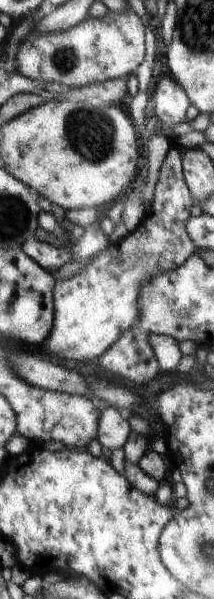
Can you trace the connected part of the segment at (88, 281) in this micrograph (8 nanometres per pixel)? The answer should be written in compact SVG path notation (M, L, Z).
M171 147L159 169L159 179L155 186L153 201L142 223L116 244L105 247L81 273L71 279L55 278L52 292L54 298L54 319L52 332L41 344L47 354L55 354L65 360L89 362L100 357L132 324L140 319L140 288L145 281L161 272L169 272L181 267L196 251L193 241L186 231L186 222L191 217L190 209L195 199L186 185L182 173L182 156L179 148Z

